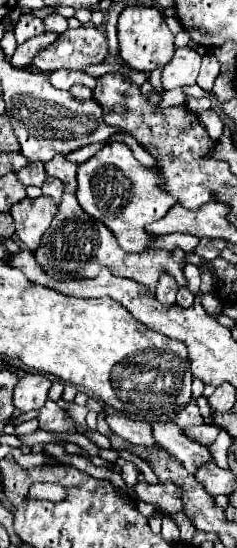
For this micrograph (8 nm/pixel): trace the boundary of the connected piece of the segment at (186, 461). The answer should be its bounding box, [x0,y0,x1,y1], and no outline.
[153,423,211,475]

